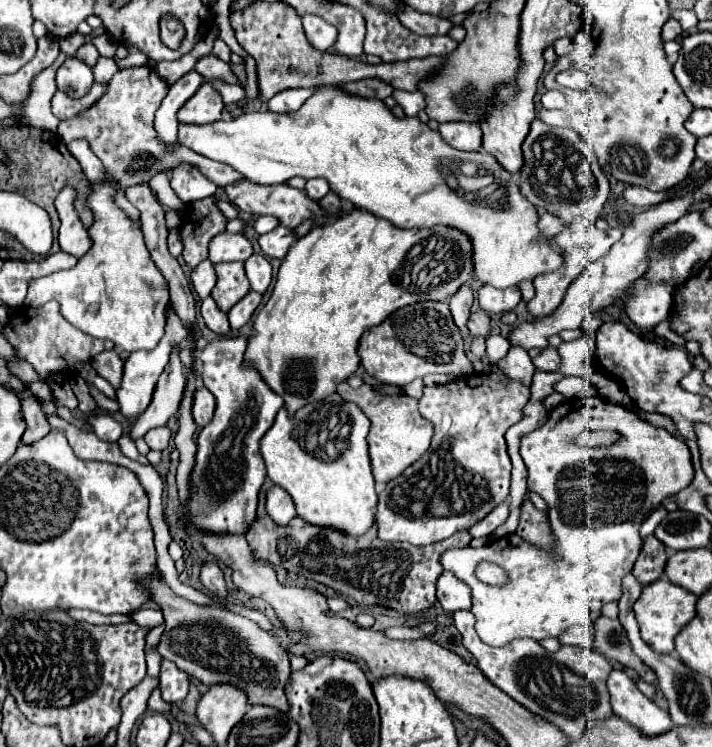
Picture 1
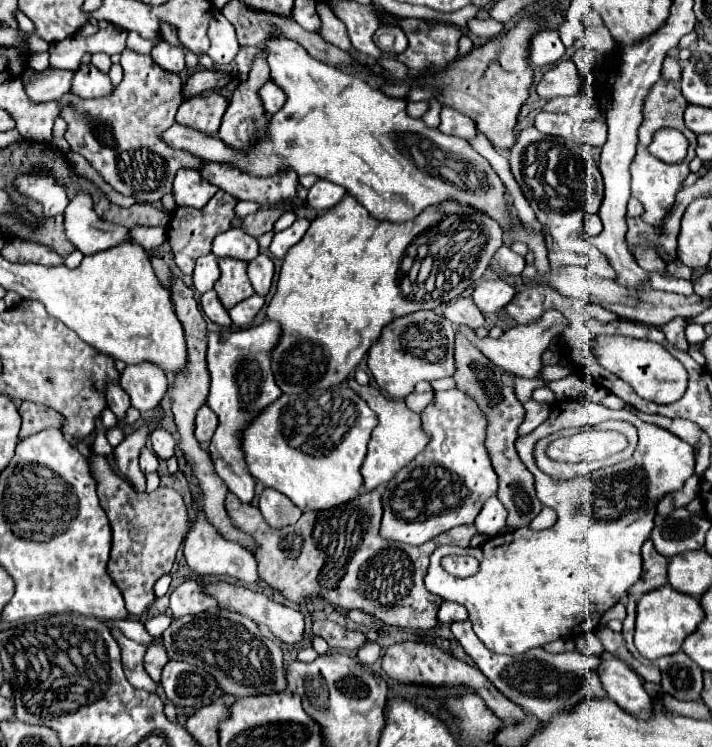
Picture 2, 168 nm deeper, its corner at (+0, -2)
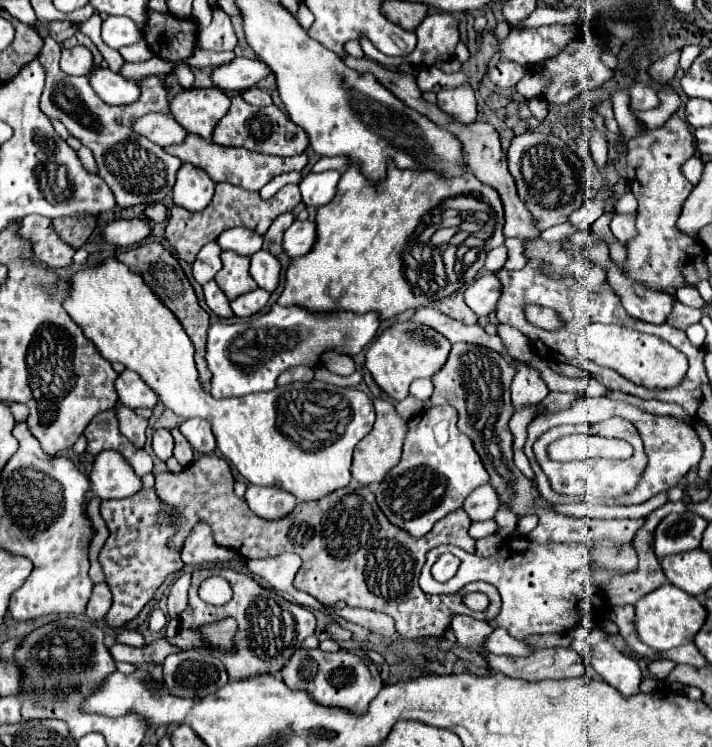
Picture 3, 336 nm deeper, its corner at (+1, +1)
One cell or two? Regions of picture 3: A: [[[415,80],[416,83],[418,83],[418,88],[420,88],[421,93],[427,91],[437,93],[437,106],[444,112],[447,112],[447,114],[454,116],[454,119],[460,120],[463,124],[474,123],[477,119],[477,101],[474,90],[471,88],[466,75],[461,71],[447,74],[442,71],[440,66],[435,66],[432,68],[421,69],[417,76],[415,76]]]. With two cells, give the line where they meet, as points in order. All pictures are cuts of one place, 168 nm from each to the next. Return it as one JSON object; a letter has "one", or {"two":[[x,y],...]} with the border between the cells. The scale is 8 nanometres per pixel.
{"A":{"two":[[468,83],[464,82],[459,85],[442,88],[437,93]]}}

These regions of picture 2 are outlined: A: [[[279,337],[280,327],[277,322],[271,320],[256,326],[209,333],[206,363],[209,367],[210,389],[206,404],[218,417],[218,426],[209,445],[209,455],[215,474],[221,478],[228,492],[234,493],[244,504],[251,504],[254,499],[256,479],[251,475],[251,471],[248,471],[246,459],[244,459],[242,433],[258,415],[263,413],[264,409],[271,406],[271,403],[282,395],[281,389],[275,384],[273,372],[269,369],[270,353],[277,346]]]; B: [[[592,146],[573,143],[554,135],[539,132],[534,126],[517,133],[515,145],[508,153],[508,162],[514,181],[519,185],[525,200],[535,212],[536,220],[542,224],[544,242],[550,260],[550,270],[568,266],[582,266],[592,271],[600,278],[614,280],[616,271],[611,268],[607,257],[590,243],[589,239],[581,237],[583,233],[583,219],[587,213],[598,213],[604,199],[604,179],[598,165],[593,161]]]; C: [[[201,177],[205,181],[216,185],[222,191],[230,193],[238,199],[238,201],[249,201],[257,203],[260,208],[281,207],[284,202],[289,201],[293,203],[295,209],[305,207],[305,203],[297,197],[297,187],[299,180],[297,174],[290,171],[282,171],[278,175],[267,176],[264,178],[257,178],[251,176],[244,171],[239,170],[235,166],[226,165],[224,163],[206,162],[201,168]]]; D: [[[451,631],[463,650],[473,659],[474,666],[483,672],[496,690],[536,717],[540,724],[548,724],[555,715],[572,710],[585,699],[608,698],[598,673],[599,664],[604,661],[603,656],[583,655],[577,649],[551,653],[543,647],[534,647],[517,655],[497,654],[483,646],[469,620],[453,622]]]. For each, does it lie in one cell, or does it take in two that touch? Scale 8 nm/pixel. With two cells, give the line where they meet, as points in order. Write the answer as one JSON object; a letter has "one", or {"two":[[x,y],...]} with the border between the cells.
{"A":"one","B":"one","C":"one","D":"one"}

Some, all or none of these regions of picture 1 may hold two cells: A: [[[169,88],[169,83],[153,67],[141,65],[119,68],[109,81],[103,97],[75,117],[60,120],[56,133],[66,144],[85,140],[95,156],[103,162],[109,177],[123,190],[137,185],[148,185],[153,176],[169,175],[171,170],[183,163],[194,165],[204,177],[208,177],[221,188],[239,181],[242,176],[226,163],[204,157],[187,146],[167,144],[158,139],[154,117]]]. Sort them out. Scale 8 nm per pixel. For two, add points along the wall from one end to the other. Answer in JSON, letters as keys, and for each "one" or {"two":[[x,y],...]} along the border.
{"A":"one"}

